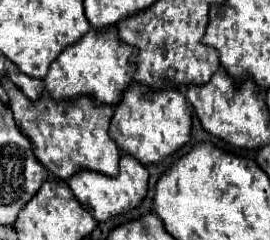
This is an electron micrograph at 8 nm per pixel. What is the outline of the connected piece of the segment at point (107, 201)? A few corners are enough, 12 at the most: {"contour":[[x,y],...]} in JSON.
{"contour":[[121,156],[119,176],[83,170],[67,184],[77,202],[107,222],[139,208],[147,168]]}

